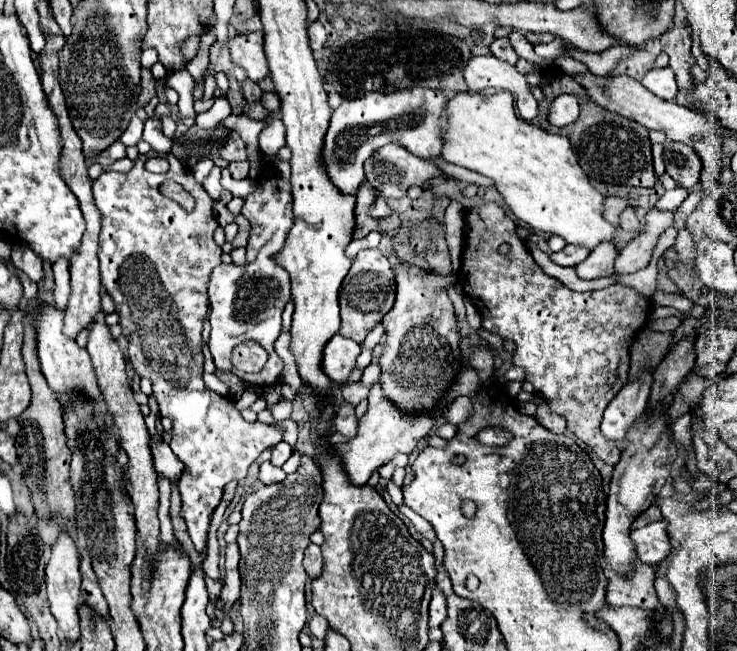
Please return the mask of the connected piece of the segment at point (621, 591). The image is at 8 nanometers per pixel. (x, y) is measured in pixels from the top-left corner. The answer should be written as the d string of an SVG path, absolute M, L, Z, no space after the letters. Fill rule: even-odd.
M636 560L634 574L624 580L618 574L606 574L606 602L612 606L662 606L654 592L654 566Z

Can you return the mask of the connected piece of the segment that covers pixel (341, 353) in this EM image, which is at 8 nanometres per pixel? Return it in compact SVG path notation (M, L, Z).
M340 334L332 336L322 352L322 370L326 372L328 378L342 384L350 376L360 350L362 348L358 342L342 338Z

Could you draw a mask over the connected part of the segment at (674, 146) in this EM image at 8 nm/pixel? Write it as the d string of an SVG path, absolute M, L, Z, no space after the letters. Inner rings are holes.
M666 142L664 164L666 164L666 174L670 174L678 182L678 186L692 190L700 184L702 160L698 158L698 154L690 144Z

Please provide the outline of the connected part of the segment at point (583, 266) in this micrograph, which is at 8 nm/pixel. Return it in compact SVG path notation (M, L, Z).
M602 242L602 246L596 246L588 254L588 258L576 266L576 274L584 280L594 280L600 276L612 276L616 256L618 256L616 248L606 246L606 242Z

